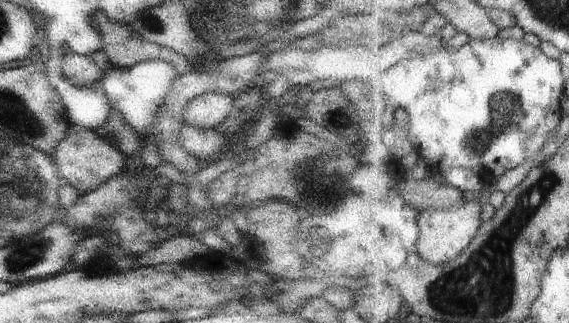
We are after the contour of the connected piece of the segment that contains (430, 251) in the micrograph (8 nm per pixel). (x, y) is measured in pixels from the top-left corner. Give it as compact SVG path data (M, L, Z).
M476 199L447 210L431 209L421 212L419 224L422 233L418 240L415 260L430 262L434 265L449 264L473 243L474 238L481 232L483 222L482 205Z

